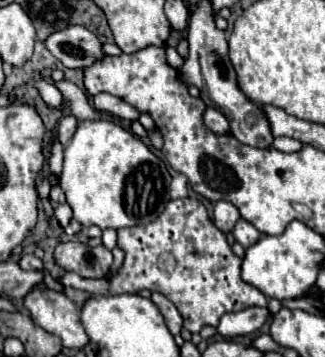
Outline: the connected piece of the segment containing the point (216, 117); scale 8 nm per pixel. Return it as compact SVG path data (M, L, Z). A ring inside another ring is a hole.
M208 107L206 109L206 113L204 113L204 123L206 123L206 127L210 127L214 133L228 133L228 121L226 121L226 117L220 113L220 111L216 111L216 109L212 109L212 107Z

